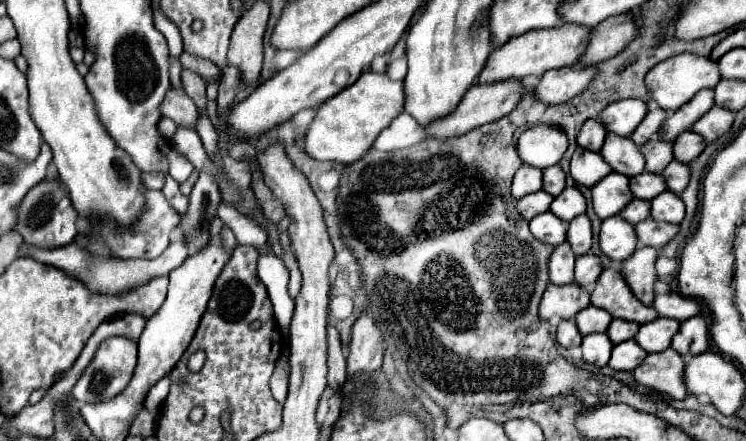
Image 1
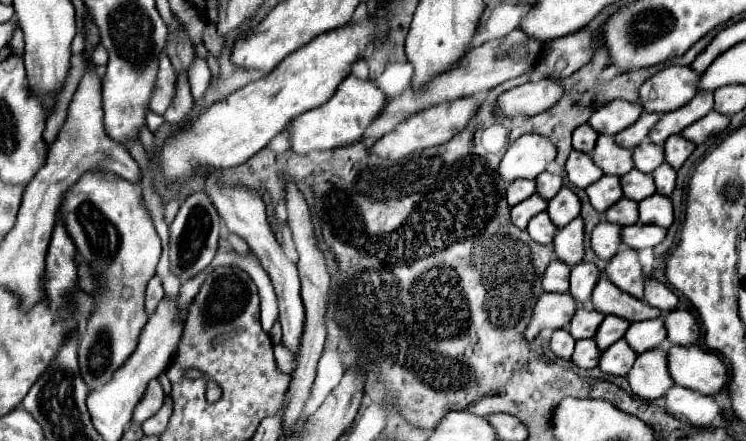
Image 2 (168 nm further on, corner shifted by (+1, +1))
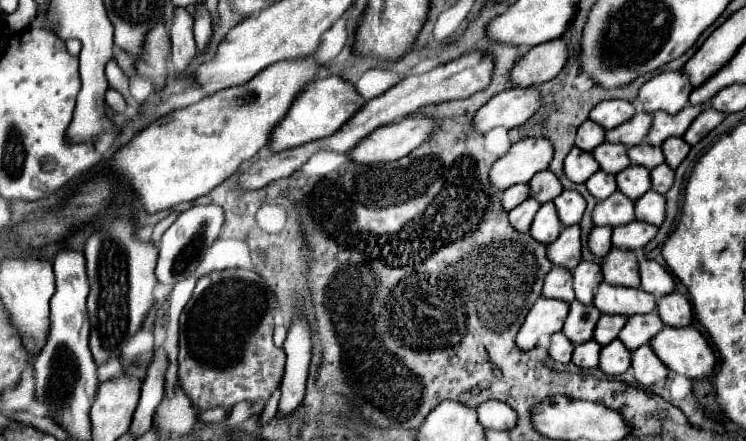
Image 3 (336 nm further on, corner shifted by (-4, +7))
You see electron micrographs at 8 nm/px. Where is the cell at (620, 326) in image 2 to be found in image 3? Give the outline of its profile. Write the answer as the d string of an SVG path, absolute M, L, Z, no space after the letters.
M601 315L599 323L595 327L593 339L599 345L609 345L611 341L617 339L617 335L625 327L625 323L627 323L627 317L621 317L621 315Z

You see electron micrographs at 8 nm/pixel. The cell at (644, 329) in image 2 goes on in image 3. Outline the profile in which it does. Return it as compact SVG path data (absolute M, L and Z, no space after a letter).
M647 313L647 315L633 315L629 317L627 325L623 327L619 339L625 343L629 351L635 351L637 347L645 345L651 341L653 335L657 335L665 325L657 317L657 313Z

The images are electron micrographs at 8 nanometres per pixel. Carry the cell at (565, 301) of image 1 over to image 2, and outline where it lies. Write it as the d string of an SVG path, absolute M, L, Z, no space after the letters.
M542 293L536 301L532 319L524 331L524 339L532 341L542 329L564 329L576 311L576 303L568 293Z

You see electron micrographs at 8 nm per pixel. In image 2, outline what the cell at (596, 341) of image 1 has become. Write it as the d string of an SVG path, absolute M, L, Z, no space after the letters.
M594 339L576 341L576 349L574 349L574 355L572 355L572 363L576 367L592 369L592 367L598 365L598 359L600 359L600 351L598 351Z

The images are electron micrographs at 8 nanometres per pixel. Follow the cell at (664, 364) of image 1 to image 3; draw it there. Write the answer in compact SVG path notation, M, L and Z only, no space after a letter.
M641 345L637 351L633 351L631 367L635 371L635 379L643 387L651 387L661 379L667 379L669 375L669 369L663 365L663 361L659 361L649 345Z

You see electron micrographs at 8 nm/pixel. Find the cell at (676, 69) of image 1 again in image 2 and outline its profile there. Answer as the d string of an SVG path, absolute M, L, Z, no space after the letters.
M670 65L656 75L652 75L640 87L640 105L648 113L670 113L696 95L696 83L700 73L690 67Z

